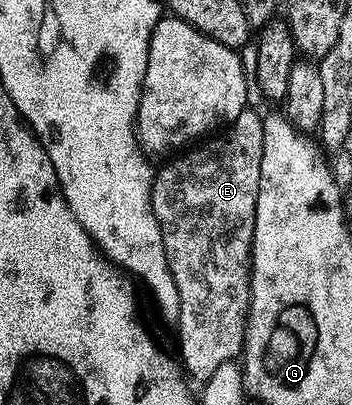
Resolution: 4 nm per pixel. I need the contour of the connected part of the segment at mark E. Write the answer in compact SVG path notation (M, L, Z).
M253 108L242 110L234 122L214 136L219 138L211 137L206 140L211 142L203 141L198 144L203 146L187 149L183 158L171 157L166 160L171 162L164 163L162 167L159 165L152 184L152 212L162 233L168 268L172 272L172 280L176 280L176 292L180 292L180 312L176 323L178 350L182 353L180 366L198 384L208 381L220 364L235 361L241 355L246 339L246 313L250 310L250 249L254 243L260 160L264 152L262 120L263 115L257 114Z

